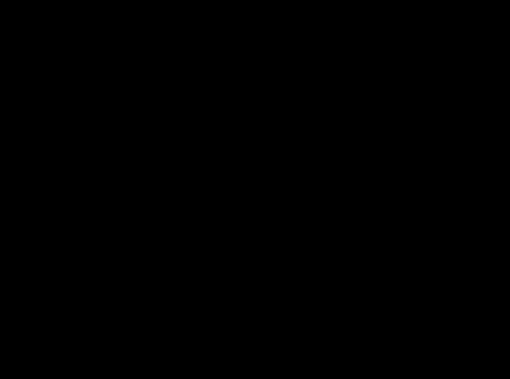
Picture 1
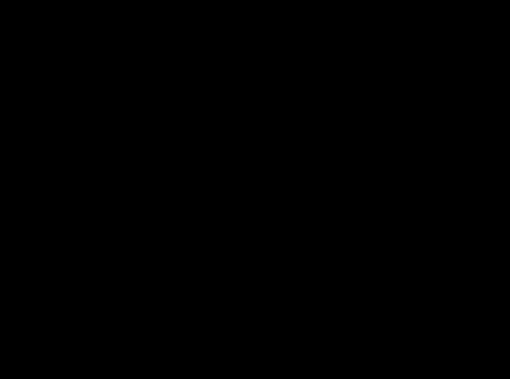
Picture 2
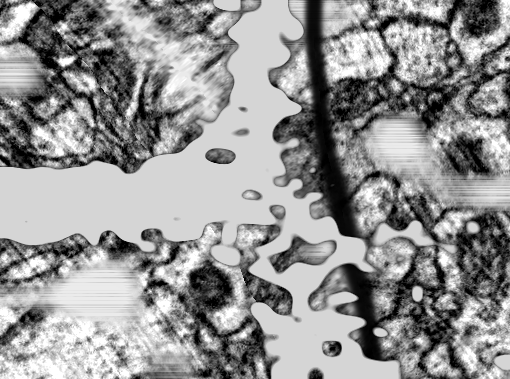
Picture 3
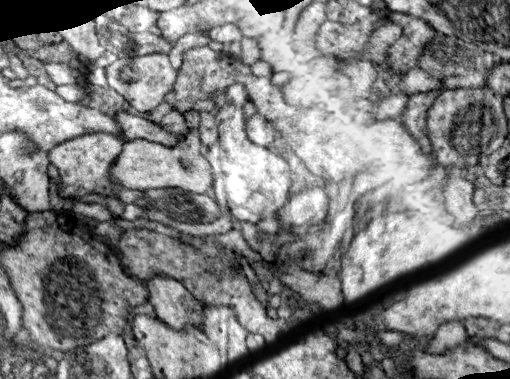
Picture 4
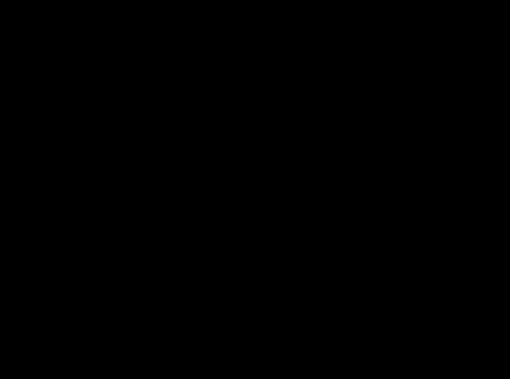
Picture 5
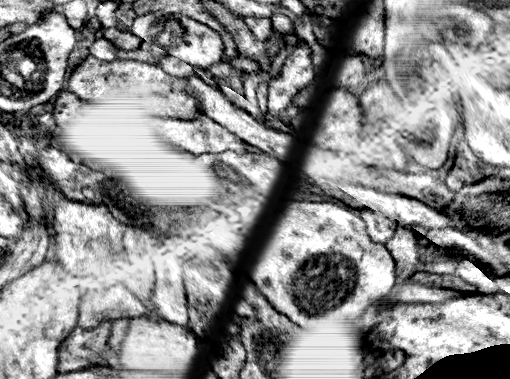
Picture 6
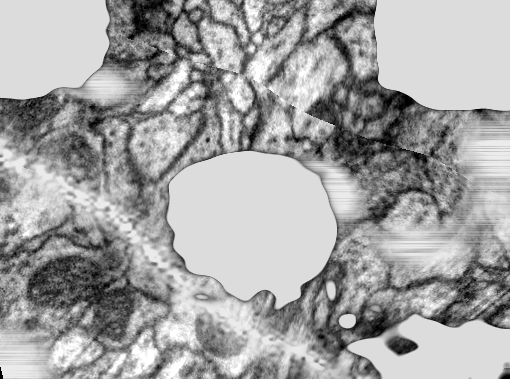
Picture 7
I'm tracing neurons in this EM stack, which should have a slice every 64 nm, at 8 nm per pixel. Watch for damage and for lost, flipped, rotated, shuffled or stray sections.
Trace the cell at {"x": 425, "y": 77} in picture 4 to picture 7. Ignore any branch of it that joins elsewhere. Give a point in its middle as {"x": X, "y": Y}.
{"x": 67, "y": 115}

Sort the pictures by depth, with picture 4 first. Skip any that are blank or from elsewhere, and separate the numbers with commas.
4, 3, 7, 6

